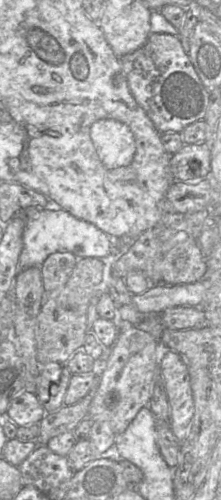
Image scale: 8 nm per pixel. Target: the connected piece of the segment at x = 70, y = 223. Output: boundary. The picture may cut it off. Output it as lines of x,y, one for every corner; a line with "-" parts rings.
49,205
44,208
26,209
23,231
23,248
18,261
18,272
29,267
40,267
45,259
58,251
69,251
78,259
102,258
112,252
112,238
94,224
79,219
68,211

